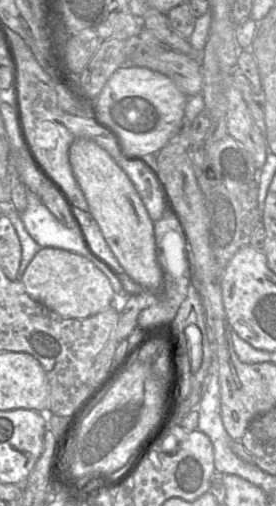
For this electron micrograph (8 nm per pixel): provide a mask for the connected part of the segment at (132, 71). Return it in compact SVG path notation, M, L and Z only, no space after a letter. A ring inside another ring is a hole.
M132 64L117 69L108 79L91 108L91 114L117 137L127 157L159 152L179 131L187 96L168 76Z

